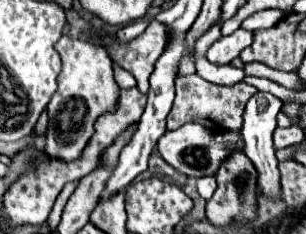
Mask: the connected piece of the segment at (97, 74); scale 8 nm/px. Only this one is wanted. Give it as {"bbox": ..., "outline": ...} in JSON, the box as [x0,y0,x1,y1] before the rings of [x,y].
{"bbox":[44,36,120,160],"outline":[[[62,36],[56,44],[56,50],[62,56],[62,72],[58,76],[58,90],[48,104],[50,122],[44,152],[50,156],[60,156],[64,160],[74,160],[88,144],[94,132],[96,118],[108,110],[114,110],[120,88],[114,82],[112,60],[106,48],[102,48],[100,44]]]}

